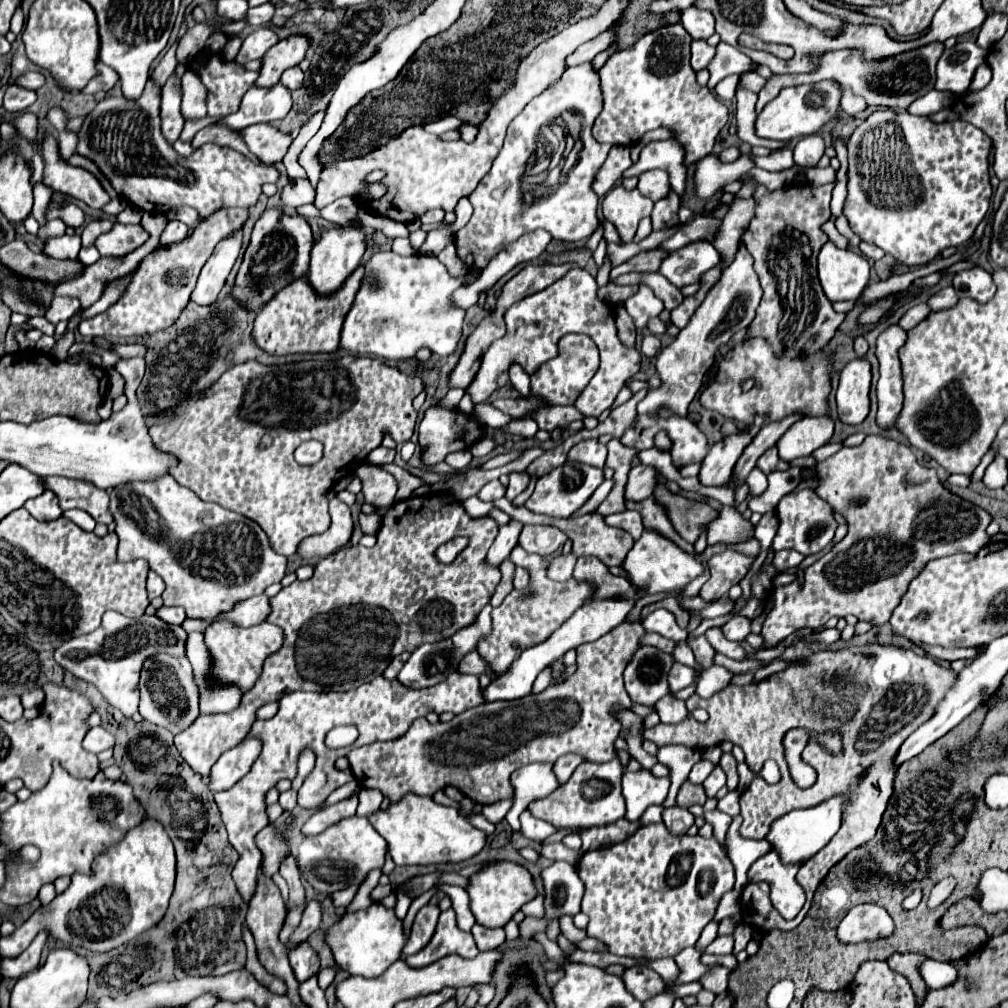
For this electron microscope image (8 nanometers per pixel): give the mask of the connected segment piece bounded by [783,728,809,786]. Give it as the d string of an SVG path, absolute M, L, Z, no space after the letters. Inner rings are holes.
M801 728L797 730L789 730L785 736L783 736L783 750L785 750L785 760L787 760L787 766L789 766L789 772L791 772L791 778L797 786L801 786L799 782L799 754L803 752L803 746L807 744L809 740L809 734Z

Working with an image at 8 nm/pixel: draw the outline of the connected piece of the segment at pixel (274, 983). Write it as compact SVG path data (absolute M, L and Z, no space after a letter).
M246 923L243 926L243 940L247 946L245 968L254 975L260 984L267 987L270 991L279 995L286 995L287 986L284 981L268 973L259 962L254 937Z

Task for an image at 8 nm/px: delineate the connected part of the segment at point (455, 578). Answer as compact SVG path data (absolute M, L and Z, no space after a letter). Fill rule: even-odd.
M427 494L393 504L389 514L383 518L381 530L377 532L377 544L373 548L363 548L363 546L343 548L321 560L315 568L315 574L309 580L305 582L295 580L293 584L285 586L277 596L271 598L273 612L269 614L267 620L281 626L285 632L285 642L281 650L267 658L261 678L241 698L239 708L227 714L199 714L197 720L187 730L175 736L175 746L179 754L189 762L189 766L197 774L209 776L211 766L217 762L217 758L225 750L239 744L249 734L253 722L257 720L255 712L269 702L279 702L285 692L293 690L321 692L321 690L357 688L373 680L375 676L381 676L385 666L401 652L413 652L421 644L427 642L433 644L437 640L445 640L453 636L457 630L473 624L477 614L491 600L491 594L497 582L501 580L499 568L487 564L485 560L487 550L495 536L497 536L497 522L493 522L491 518L471 518L463 510L461 502L451 498L449 494ZM457 536L467 536L469 546L455 558L455 562L439 564L433 552L437 550L437 546ZM419 588L423 588L423 598L415 604L409 604L413 596L419 592Z

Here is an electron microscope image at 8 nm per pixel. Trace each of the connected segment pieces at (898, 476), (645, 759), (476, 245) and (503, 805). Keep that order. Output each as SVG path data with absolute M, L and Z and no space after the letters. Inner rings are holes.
M867 436L861 446L841 448L835 456L819 462L817 472L821 482L815 492L847 518L849 530L847 536L837 546L833 546L815 564L803 570L803 586L799 586L799 580L795 580L793 584L781 586L773 592L775 606L767 614L761 630L761 636L769 646L777 646L781 640L785 640L799 628L815 630L833 616L855 614L859 620L885 624L893 608L901 602L903 594L907 592L909 582L915 576L919 576L919 572L927 566L929 560L957 552L977 552L991 540L985 532L985 528L993 520L991 514L975 506L973 502L967 502L957 494L949 492L941 484L933 468L921 466L915 460L915 454L911 452L909 446L895 442L891 438ZM909 474L919 474L919 482L913 482ZM859 496L867 498L865 506L853 504L853 500Z
M613 706L613 718L621 722L621 736L627 742L627 752L643 768L655 766L657 760L641 748L641 744L643 744L643 718L637 716L631 708L629 710L617 710L617 706Z
M585 62L569 68L553 90L545 90L545 94L529 102L529 106L525 106L525 110L509 124L499 156L493 160L489 174L483 176L475 192L469 196L473 204L473 216L467 222L467 226L457 232L457 254L469 266L469 270L473 268L483 270L503 246L515 242L521 234L537 228L547 230L555 240L565 240L565 242L587 240L599 228L599 218L597 218L599 198L597 194L593 194L591 182L611 150L611 146L599 144L591 136L591 126L601 110L603 110L603 94L601 94L599 74L591 62ZM565 110L573 110L583 116L583 126L579 134L583 148L579 153L577 166L573 166L569 178L565 178L565 182L561 182L553 192L545 194L545 190L543 192L535 190L533 194L539 196L533 196L529 194L529 190L523 188L523 174L529 154L535 154L541 126L551 124L551 120L557 118L557 114L563 114Z
M499 800L499 802L495 802L495 804L483 806L483 816L485 816L489 822L497 824L497 822L501 822L501 820L505 818L505 814L507 814L507 810L509 810L511 806L513 806L511 800Z

